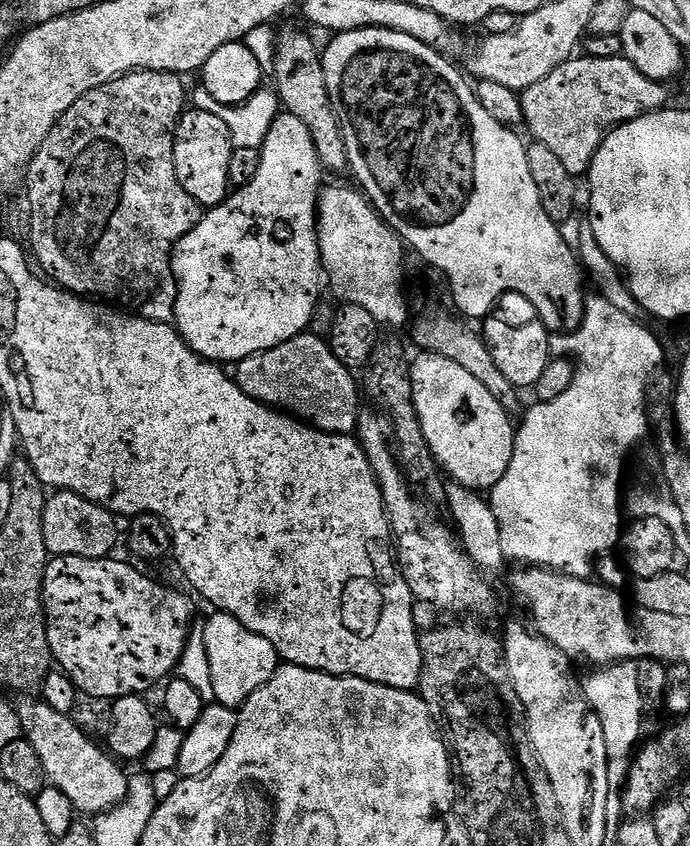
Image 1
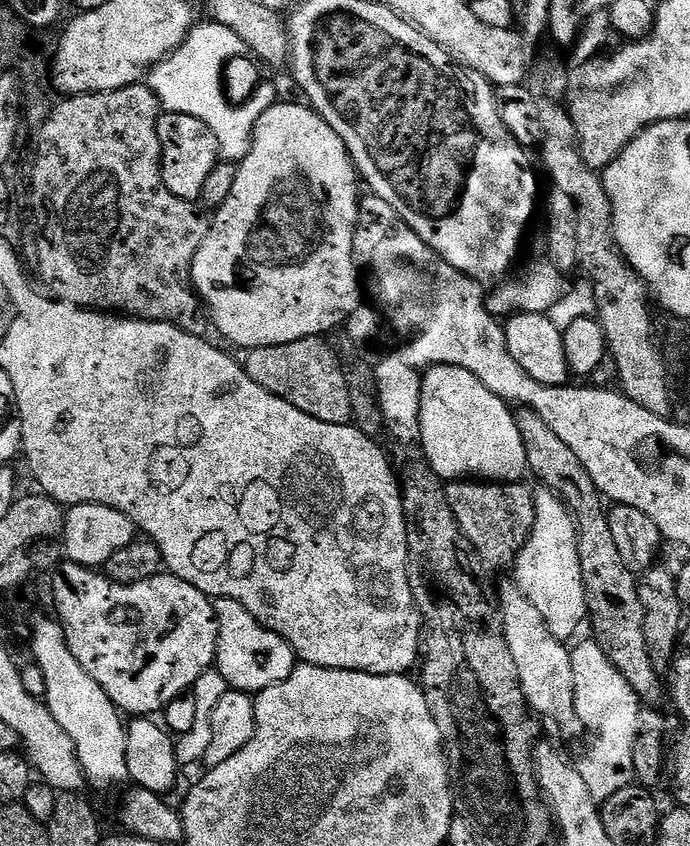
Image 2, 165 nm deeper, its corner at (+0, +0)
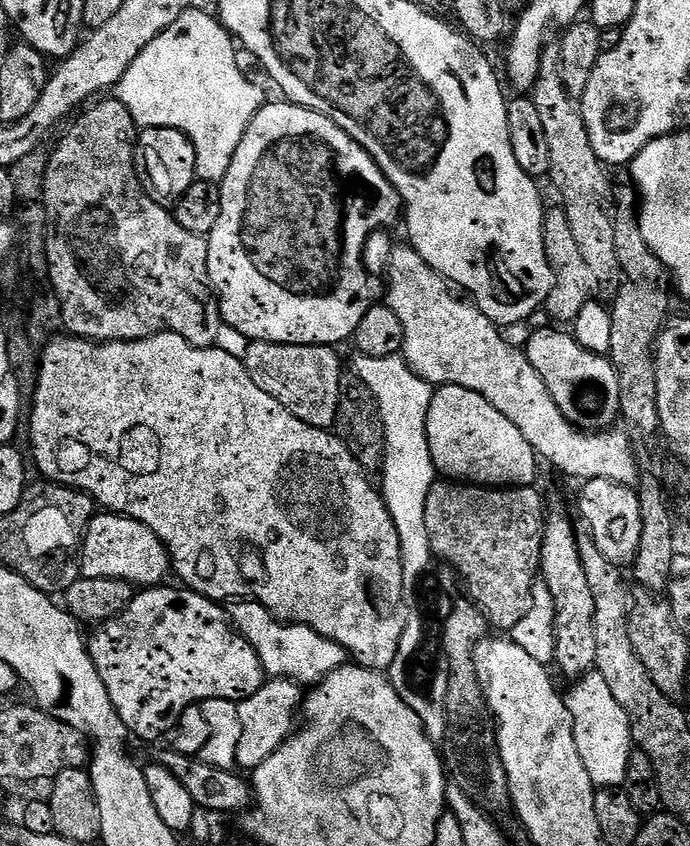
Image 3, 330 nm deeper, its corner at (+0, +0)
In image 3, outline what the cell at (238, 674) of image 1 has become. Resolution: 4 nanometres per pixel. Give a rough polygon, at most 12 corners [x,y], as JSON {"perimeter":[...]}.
{"perimeter":[[251,598],[233,628],[272,678],[315,686],[350,657],[305,624]]}

